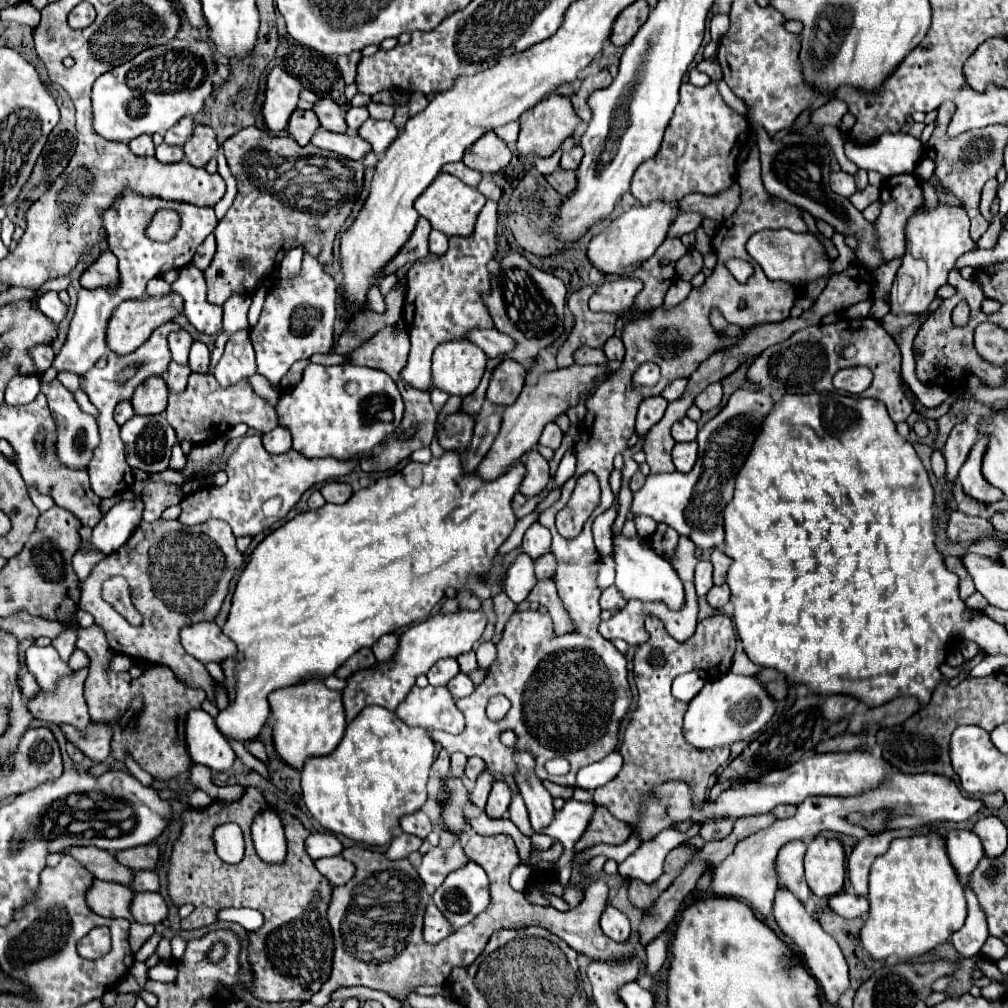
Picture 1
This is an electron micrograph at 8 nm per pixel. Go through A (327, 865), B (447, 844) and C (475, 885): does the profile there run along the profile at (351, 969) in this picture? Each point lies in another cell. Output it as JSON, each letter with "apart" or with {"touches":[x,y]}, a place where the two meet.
{"A":{"touches":[354,872]},"B":{"touches":[421,879]},"C":{"touches":[488,893]}}

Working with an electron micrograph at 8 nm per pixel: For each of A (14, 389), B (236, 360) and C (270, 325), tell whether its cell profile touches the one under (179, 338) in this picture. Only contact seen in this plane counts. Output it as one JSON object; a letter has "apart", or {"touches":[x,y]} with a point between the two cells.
{"A":"apart","B":"apart","C":"apart"}

